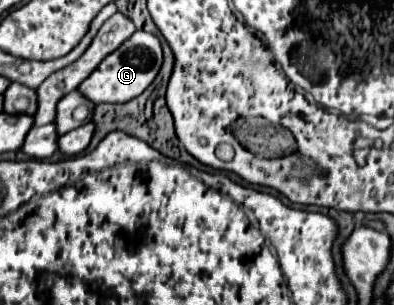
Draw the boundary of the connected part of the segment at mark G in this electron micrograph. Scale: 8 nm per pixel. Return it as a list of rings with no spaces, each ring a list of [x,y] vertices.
[[[137,30],[115,52],[111,52],[111,56],[105,56],[99,68],[95,68],[95,72],[91,72],[91,76],[87,76],[87,80],[83,80],[83,84],[79,84],[77,90],[83,92],[83,96],[87,96],[93,104],[101,102],[123,104],[139,96],[153,82],[153,78],[161,68],[161,62],[163,52],[159,40],[153,34]]]

